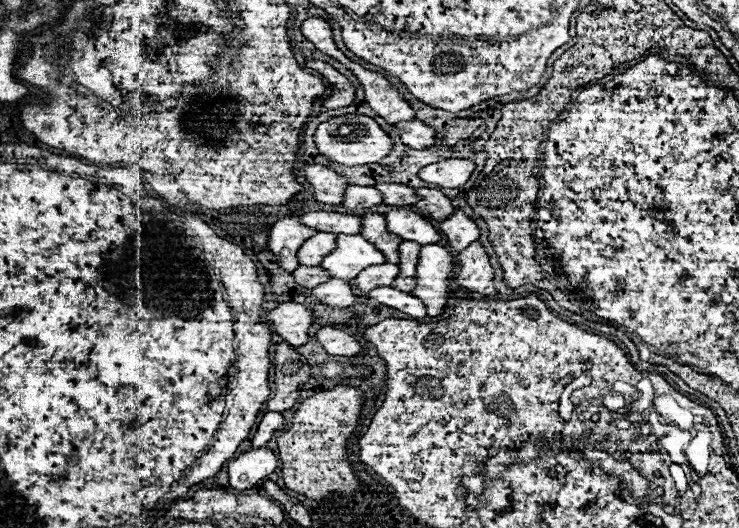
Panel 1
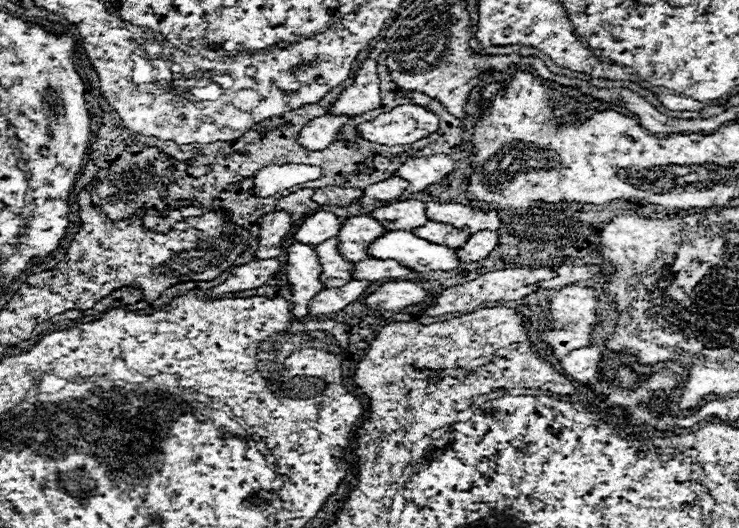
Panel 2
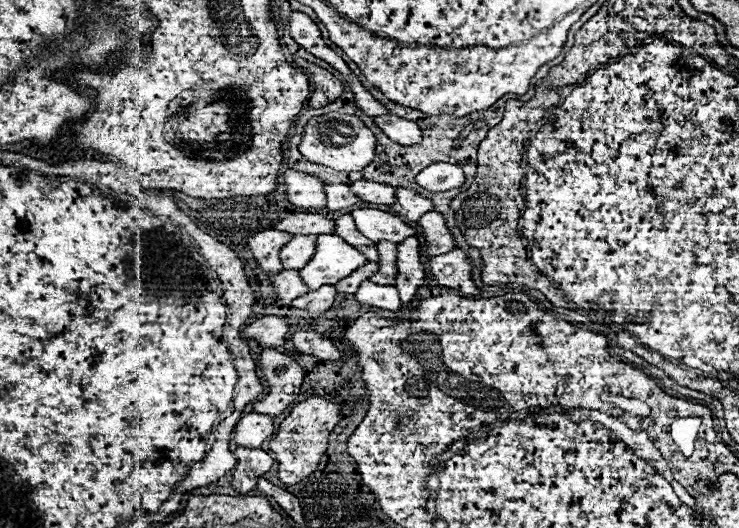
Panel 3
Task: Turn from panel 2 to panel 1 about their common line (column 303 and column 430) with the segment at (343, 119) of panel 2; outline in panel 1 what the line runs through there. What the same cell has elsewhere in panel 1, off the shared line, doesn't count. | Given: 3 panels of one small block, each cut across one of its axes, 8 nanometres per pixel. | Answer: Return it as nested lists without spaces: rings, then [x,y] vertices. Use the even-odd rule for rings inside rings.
[[[420,120],[398,122],[398,124],[394,124],[394,130],[400,134],[402,144],[406,144],[408,148],[424,150],[434,144],[434,130]]]

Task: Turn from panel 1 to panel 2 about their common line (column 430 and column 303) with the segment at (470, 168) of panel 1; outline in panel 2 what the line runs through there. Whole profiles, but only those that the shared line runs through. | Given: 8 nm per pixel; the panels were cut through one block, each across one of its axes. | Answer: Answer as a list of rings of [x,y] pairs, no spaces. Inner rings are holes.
[[[270,164],[254,176],[254,194],[260,198],[274,196],[280,190],[318,180],[322,176],[320,166],[310,164]]]

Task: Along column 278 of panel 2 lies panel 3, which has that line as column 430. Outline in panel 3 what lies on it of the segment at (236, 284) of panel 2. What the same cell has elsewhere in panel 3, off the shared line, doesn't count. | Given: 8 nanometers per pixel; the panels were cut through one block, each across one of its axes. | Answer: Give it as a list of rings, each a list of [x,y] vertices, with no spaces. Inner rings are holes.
[[[456,248],[454,252],[440,254],[428,262],[428,268],[440,286],[454,288],[454,290],[462,292],[464,296],[480,294],[480,290],[476,288],[476,284],[472,280],[472,270],[474,270],[472,260],[468,258],[468,254],[464,250]]]

